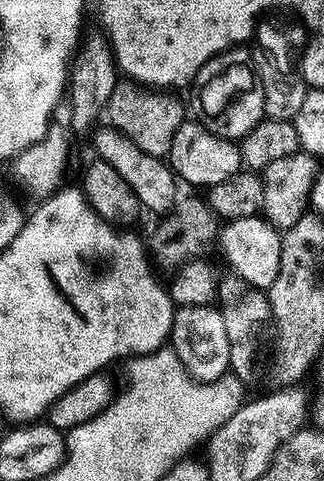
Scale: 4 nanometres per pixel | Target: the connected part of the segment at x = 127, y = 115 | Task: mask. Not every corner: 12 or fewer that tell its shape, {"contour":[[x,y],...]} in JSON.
{"contour":[[118,80],[108,124],[168,158],[187,120],[172,92]]}

